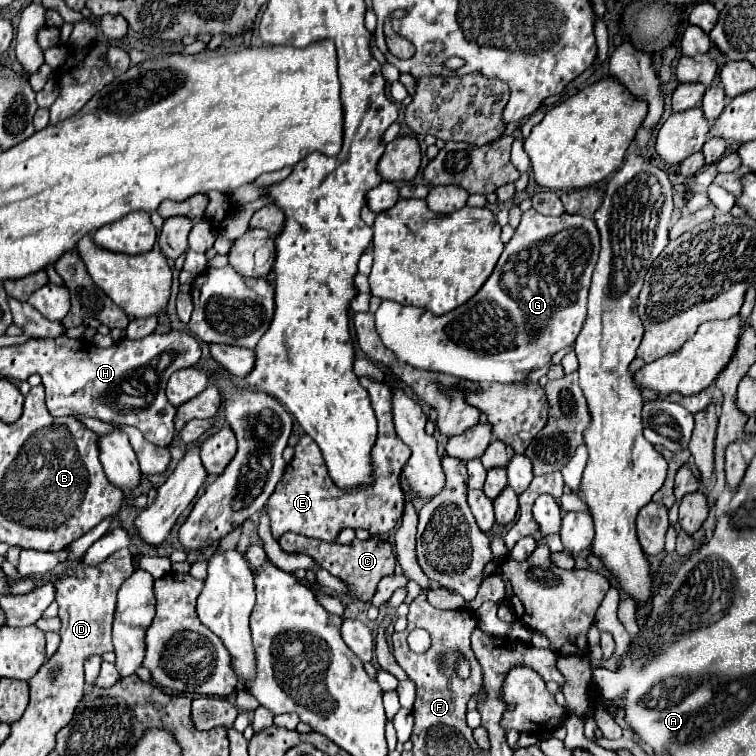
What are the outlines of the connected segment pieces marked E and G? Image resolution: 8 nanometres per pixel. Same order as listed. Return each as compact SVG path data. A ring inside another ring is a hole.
M359 378L361 386L367 388L371 396L373 410L379 420L379 436L373 446L373 466L375 466L375 486L371 490L359 490L359 494L343 494L343 490L335 490L331 486L331 478L327 478L327 468L323 466L323 458L319 458L319 446L315 446L313 438L307 434L295 446L295 456L285 468L281 482L267 502L271 532L273 538L279 538L285 532L303 534L309 538L319 538L323 542L335 542L343 528L363 528L369 530L371 536L381 536L393 530L403 514L405 494L399 484L399 474L407 464L411 450L409 446L397 438L393 424L393 392L385 382L375 382L369 378Z
M531 208L523 214L521 224L509 244L505 244L493 274L467 304L447 312L445 316L435 316L423 308L383 300L375 312L375 326L385 348L389 348L401 362L409 366L451 374L477 384L519 382L525 380L525 374L545 366L555 352L575 342L585 322L587 292L597 256L599 232L591 218L571 214L553 218Z

